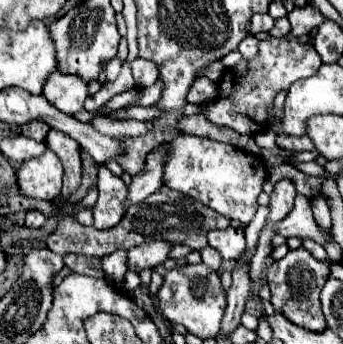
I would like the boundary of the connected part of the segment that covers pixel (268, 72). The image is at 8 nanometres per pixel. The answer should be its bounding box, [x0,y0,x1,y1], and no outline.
[203,33,321,135]

